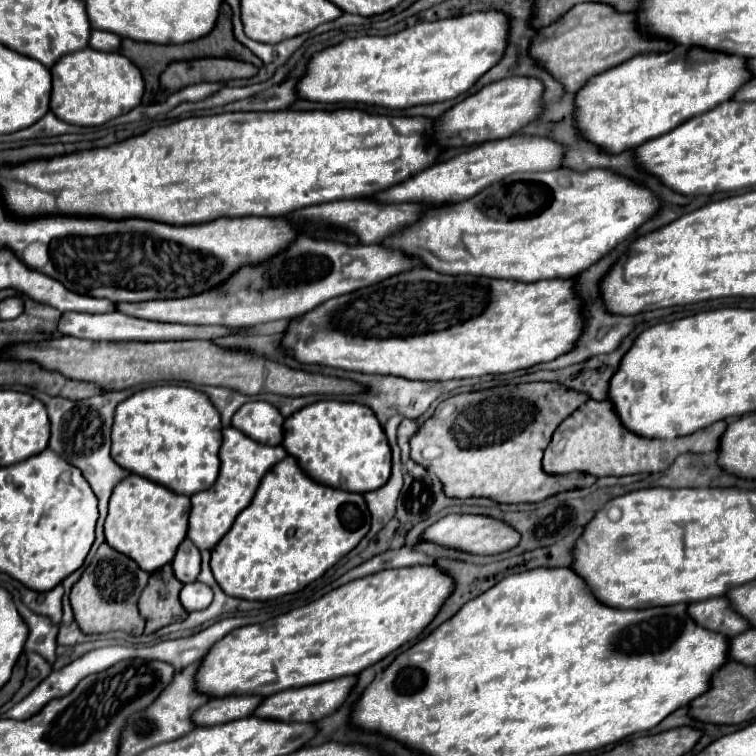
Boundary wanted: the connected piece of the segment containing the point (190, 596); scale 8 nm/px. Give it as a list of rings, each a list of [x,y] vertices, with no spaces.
[[[187,583],[181,589],[181,603],[187,611],[201,611],[205,607],[209,607],[213,601],[213,591],[209,585],[205,583]]]

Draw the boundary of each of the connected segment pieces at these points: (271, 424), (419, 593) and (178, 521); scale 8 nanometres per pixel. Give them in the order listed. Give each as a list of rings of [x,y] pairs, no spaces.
[[[249,401],[233,415],[233,427],[265,445],[283,443],[283,415],[265,401]]]
[[[437,565],[387,569],[349,581],[305,607],[293,609],[261,625],[247,625],[227,633],[221,641],[213,645],[213,649],[203,659],[203,669],[199,671],[197,677],[199,689],[203,689],[203,693],[211,693],[213,697],[245,695],[245,693],[269,697],[271,693],[279,693],[279,689],[293,689],[299,685],[315,685],[331,681],[335,677],[357,675],[363,669],[385,659],[401,645],[419,637],[423,629],[437,617],[437,613],[441,611],[441,607],[451,597],[453,591],[455,591],[455,581],[451,579],[449,573],[445,573]]]
[[[127,475],[115,485],[105,519],[105,539],[119,553],[127,553],[143,571],[155,571],[173,561],[189,527],[189,497],[163,489],[163,485],[139,475]]]

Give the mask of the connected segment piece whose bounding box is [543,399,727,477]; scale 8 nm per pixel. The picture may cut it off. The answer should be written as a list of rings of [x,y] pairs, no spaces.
[[[593,401],[583,403],[571,417],[567,417],[559,429],[553,433],[551,445],[545,449],[543,469],[549,473],[571,473],[583,471],[597,477],[605,475],[631,475],[631,473],[657,473],[665,471],[679,453],[699,451],[709,453],[719,449],[721,435],[725,433],[727,423],[717,421],[697,433],[675,437],[675,439],[647,439],[641,437],[621,423],[611,401]]]

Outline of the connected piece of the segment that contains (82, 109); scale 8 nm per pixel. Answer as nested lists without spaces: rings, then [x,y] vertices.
[[[91,47],[63,55],[53,67],[53,93],[49,109],[65,123],[95,127],[141,105],[145,81],[141,71],[121,53],[99,53]]]

